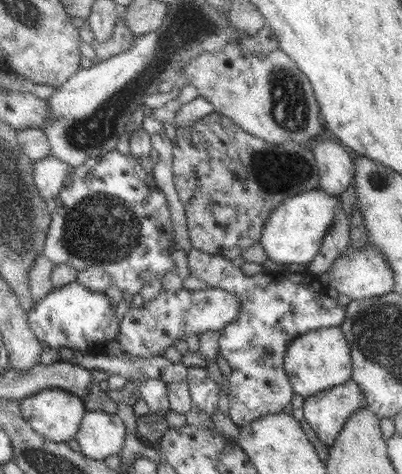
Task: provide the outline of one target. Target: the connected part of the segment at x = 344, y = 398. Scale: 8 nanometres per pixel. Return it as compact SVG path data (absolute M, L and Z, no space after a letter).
M351 378L340 385L313 393L302 402L300 415L313 429L315 436L329 448L343 422L359 408L365 407L363 391Z

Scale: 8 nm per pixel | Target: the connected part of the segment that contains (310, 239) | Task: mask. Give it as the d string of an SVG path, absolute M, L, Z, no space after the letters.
M323 189L300 192L278 203L265 220L257 244L263 247L267 259L273 263L307 265L318 254L321 240L329 230L337 212L339 197Z

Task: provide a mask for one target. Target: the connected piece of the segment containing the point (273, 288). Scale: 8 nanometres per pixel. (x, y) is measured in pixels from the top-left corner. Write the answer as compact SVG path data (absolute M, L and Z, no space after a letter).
M189 247L185 254L189 274L207 283L207 288L219 288L237 296L241 303L235 320L219 331L219 354L230 367L227 416L239 428L261 416L281 412L294 395L283 369L288 344L308 330L339 326L345 318L345 307L338 306L328 287L306 271L278 270L249 276L228 259L196 248Z

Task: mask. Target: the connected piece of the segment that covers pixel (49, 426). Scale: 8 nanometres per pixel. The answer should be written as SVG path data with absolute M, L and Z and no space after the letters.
M47 388L21 401L23 416L41 436L70 443L85 418L85 399L61 388Z

